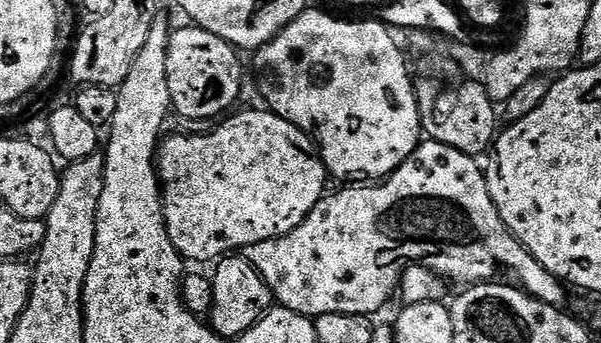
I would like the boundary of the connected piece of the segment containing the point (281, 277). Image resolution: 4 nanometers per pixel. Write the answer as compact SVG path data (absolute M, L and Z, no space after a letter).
M429 138L423 139L409 158L400 165L397 170L390 173L381 182L374 182L371 188L346 188L350 186L342 186L339 192L331 191L329 194L323 195L310 213L300 222L300 226L296 226L288 234L278 236L274 240L265 240L264 242L256 242L251 248L245 249L245 256L252 262L252 266L256 266L256 270L264 278L264 282L270 287L270 295L281 307L292 310L301 316L309 316L317 318L324 314L356 314L357 316L373 317L374 312L378 312L390 300L390 295L399 291L402 283L402 274L412 264L422 264L428 270L432 270L437 276L441 276L447 282L462 284L461 286L473 286L483 282L490 282L495 279L494 276L498 272L498 268L511 268L514 271L517 287L523 292L527 292L529 296L534 296L540 302L544 302L553 308L565 309L567 285L558 277L549 272L540 261L530 253L526 247L511 234L508 226L500 218L500 214L496 210L496 206L492 202L492 194L488 194L488 186L486 185L486 174L483 165L478 165L479 161L475 157L464 154L460 150L456 150L452 146L444 146L440 142Z

